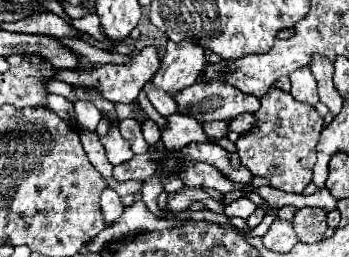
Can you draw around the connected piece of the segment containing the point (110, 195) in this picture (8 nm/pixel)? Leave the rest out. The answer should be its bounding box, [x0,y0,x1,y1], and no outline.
[100,188,124,224]

